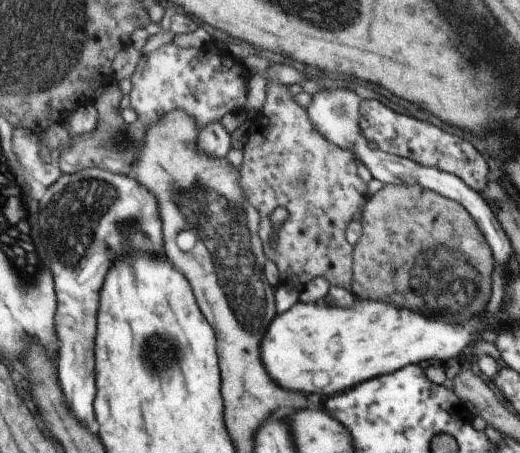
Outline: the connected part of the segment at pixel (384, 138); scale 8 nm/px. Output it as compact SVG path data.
M362 99L359 102L360 128L376 148L399 157L407 158L423 167L435 168L456 175L465 185L476 192L484 190L488 166L482 156L460 136L440 130L438 126L418 122L410 116L392 111L378 100Z

